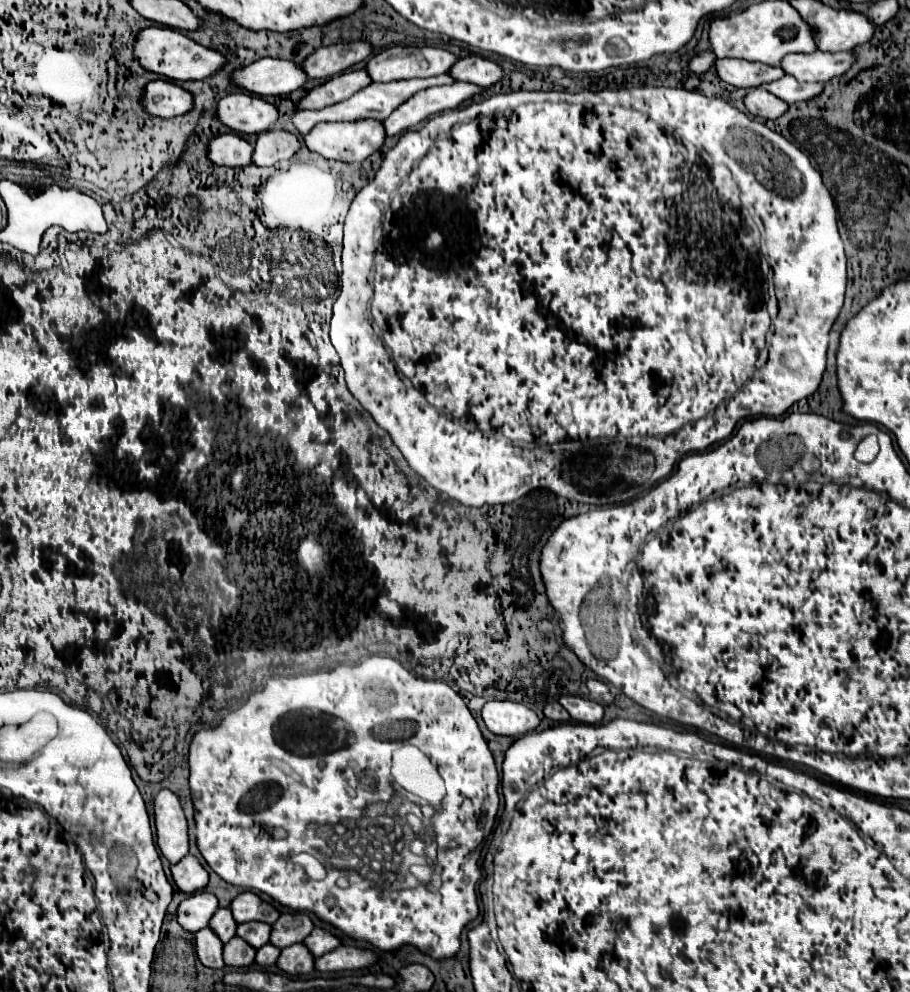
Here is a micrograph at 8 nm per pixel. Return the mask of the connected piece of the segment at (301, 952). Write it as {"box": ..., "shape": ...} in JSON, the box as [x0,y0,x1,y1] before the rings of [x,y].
{"box":[277,944,313,976],"shape":[[[295,944],[283,948],[277,958],[277,968],[291,976],[305,976],[313,972],[313,956],[305,948],[305,944]]]}

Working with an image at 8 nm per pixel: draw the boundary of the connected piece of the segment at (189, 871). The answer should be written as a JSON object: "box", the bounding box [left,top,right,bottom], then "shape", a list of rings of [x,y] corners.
{"box":[171,856,209,894],"shape":[[[183,856],[177,864],[173,864],[171,876],[173,876],[175,886],[183,894],[195,894],[195,892],[203,890],[205,884],[209,882],[207,870],[199,864],[199,860],[195,856]]]}

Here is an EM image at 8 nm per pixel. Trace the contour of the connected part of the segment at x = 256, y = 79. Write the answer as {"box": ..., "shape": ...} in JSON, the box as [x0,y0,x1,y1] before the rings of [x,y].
{"box":[231,58,309,96],"shape":[[[261,58],[231,74],[231,84],[255,96],[283,96],[301,88],[309,78],[299,64],[279,58]]]}

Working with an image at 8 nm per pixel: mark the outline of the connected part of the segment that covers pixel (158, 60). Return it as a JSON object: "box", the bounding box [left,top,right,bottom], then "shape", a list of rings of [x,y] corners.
{"box":[133,26,225,82],"shape":[[[151,26],[141,30],[135,36],[133,42],[133,56],[139,62],[139,66],[147,72],[155,72],[167,80],[173,82],[187,82],[187,80],[203,80],[217,70],[223,68],[225,58],[211,48],[205,48],[191,38],[187,38],[183,32],[173,30],[173,28],[161,28],[161,26]]]}

